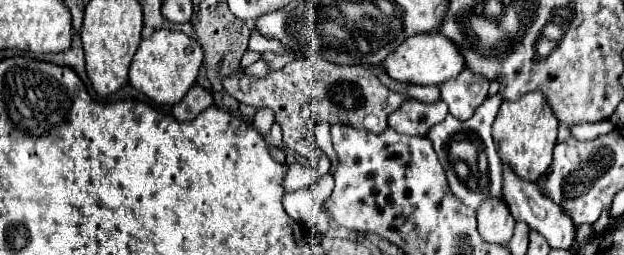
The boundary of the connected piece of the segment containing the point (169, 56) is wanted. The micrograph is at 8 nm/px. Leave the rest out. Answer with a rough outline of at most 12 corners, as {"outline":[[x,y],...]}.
{"outline":[[155,30],[141,40],[129,82],[173,106],[195,84],[195,38]]}

